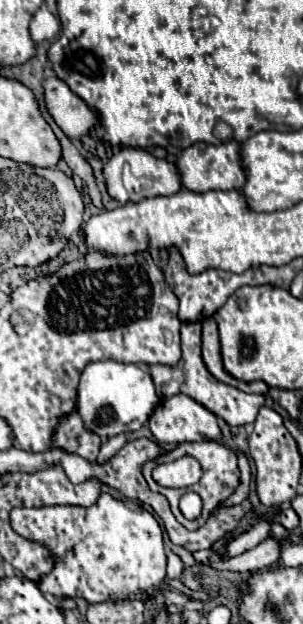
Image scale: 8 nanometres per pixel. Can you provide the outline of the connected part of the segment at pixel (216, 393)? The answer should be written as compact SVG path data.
M182 323L180 327L180 345L182 345L182 357L176 365L148 365L148 371L152 375L152 381L156 385L156 393L158 397L172 397L178 393L184 393L188 397L192 397L194 401L202 403L206 409L210 409L216 417L222 417L228 425L246 425L246 423L254 423L258 409L264 405L264 395L256 395L256 393L244 393L232 385L226 385L222 381L216 381L216 377L212 377L212 373L208 373L204 361L202 361L202 353L200 353L200 323Z

